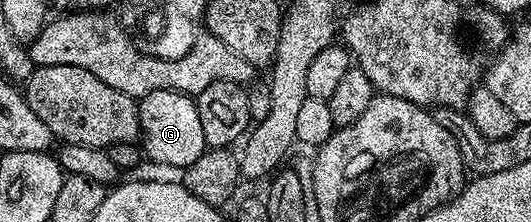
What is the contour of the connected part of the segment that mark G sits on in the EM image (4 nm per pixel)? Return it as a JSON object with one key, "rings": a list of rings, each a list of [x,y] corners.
{"rings":[[[161,89],[150,91],[144,99],[138,100],[141,146],[148,160],[163,167],[186,169],[208,150],[205,133],[201,129],[201,113],[197,113],[195,99],[180,91]]]}

